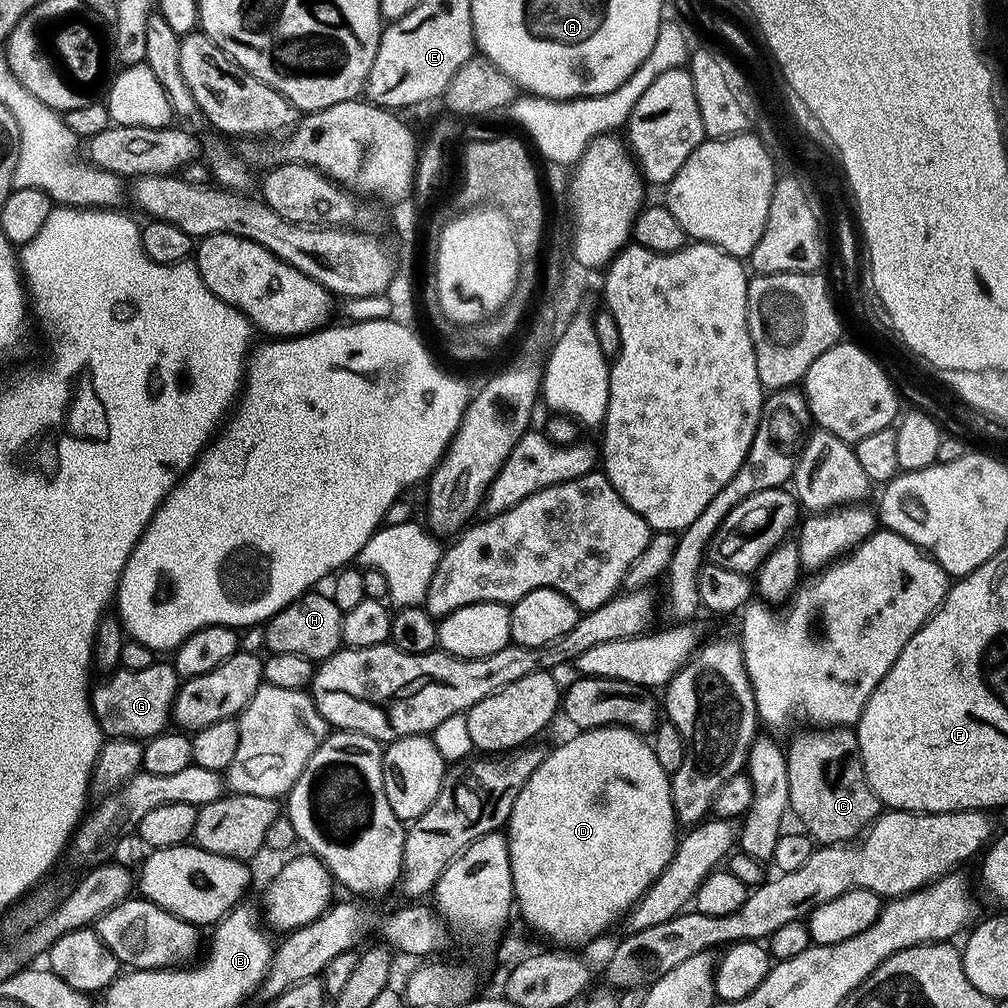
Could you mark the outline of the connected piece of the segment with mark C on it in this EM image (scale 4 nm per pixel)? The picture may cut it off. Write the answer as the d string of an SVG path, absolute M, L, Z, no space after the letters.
M848 726L800 732L786 744L788 806L817 845L847 844L864 835L882 811L864 773L855 731Z

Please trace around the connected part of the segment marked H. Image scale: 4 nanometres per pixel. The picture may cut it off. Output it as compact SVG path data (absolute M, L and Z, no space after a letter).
M309 590L293 604L286 605L277 616L267 621L265 647L272 654L298 654L302 658L319 662L340 651L344 644L342 622L344 613L338 610L331 595L324 596L320 590Z

